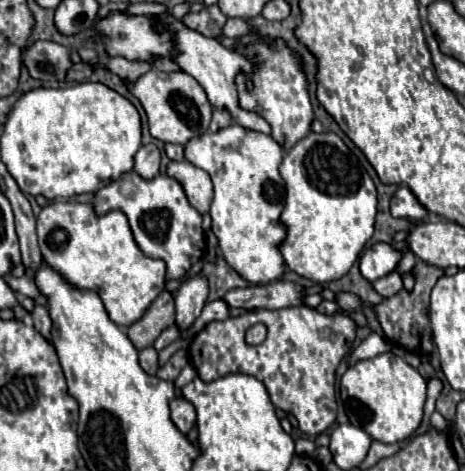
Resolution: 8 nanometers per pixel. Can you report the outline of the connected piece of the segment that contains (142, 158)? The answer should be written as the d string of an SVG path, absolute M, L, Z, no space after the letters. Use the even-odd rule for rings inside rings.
M147 144L147 146L141 146L135 154L135 166L133 170L145 178L145 180L151 180L155 176L159 176L159 162L161 162L161 152L155 144Z

